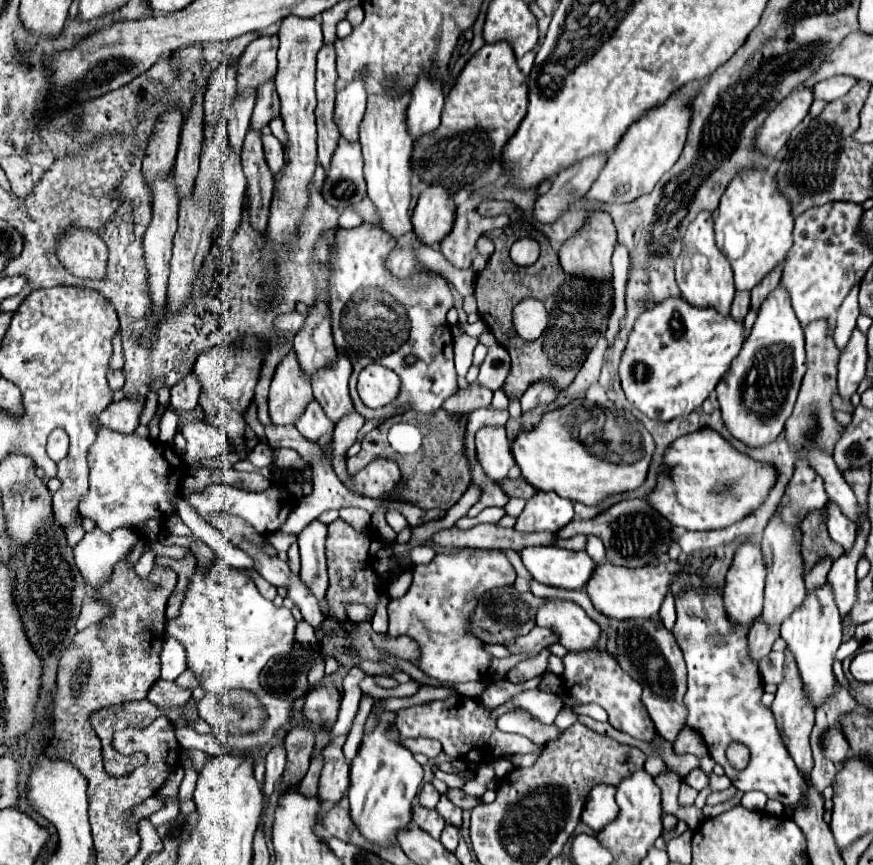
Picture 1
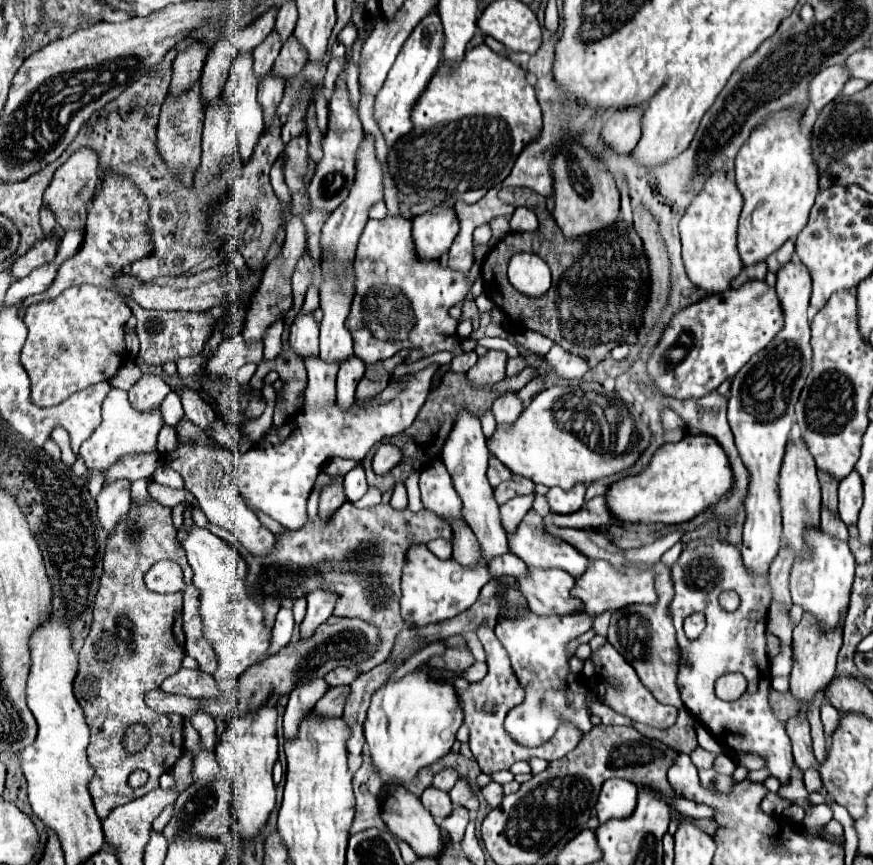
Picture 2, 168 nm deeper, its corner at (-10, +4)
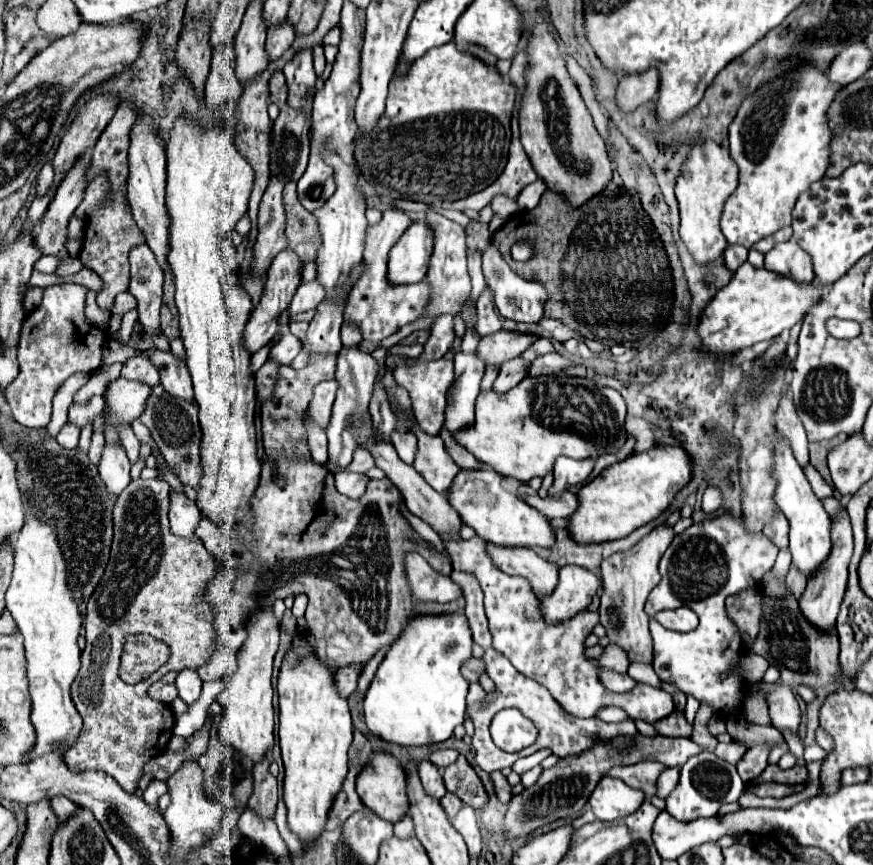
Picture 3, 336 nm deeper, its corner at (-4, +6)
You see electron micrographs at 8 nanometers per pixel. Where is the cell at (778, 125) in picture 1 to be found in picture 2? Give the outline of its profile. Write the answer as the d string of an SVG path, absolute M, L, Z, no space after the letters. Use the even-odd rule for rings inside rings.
M843 65L823 69L809 83L807 105L813 107L815 111L821 111L821 107L825 107L829 101L833 101L841 93L841 89L847 81L849 81L849 75L847 75L847 69Z

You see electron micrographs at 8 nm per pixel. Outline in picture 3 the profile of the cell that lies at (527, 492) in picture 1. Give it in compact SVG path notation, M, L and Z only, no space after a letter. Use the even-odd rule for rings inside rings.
M445 427L441 429L439 437L443 439L443 443L445 443L445 449L447 449L449 457L451 457L451 459L461 467L461 469L477 469L477 467L483 467L483 465L481 465L473 455L469 455L469 451L467 451L467 449L459 447L459 445L449 437L449 433L447 433L447 429L445 429Z

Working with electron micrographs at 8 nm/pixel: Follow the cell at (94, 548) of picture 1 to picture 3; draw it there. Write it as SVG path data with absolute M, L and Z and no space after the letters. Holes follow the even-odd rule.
M121 441L105 445L99 461L99 475L111 495L119 495L130 483L130 461Z

